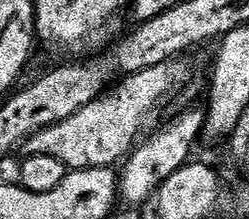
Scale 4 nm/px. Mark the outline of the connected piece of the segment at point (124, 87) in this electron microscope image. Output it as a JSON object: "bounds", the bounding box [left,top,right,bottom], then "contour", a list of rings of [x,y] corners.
{"bounds":[21,59,190,171],"contour":[[[175,59],[160,63],[156,67],[148,67],[148,71],[143,73],[124,77],[109,91],[88,103],[88,107],[80,107],[76,115],[68,115],[68,119],[36,131],[36,135],[32,135],[22,144],[21,152],[26,157],[48,155],[48,159],[60,159],[60,163],[64,163],[70,171],[117,166],[143,136],[142,128],[153,115],[154,108],[177,85],[184,84],[189,73],[190,65],[186,59]]]}

